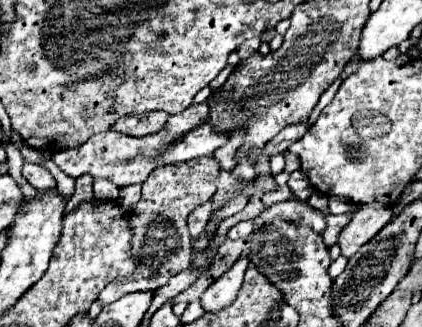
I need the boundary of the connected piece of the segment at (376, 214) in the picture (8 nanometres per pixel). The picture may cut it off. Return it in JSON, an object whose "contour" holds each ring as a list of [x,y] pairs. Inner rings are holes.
{"contour":[[[363,204],[353,212],[351,222],[341,230],[337,244],[341,246],[341,254],[351,258],[371,236],[375,236],[389,220],[393,218],[391,206]]]}

